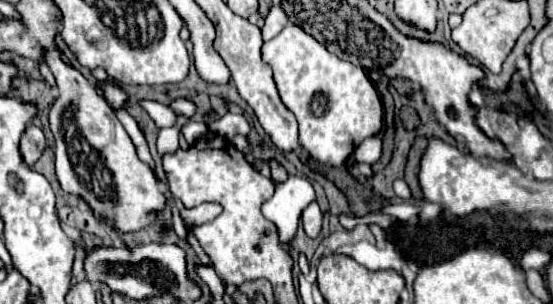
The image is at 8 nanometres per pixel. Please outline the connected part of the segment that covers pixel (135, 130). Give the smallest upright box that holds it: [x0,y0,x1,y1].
[114,108,155,173]

